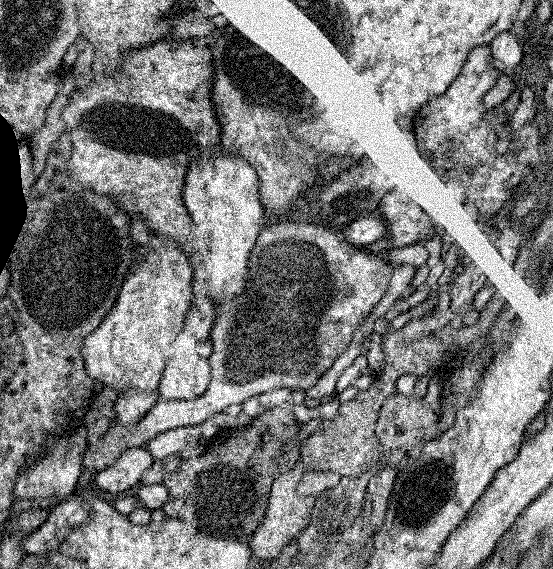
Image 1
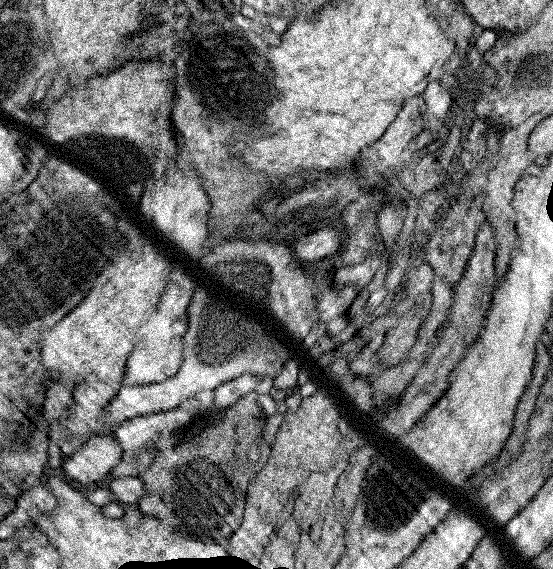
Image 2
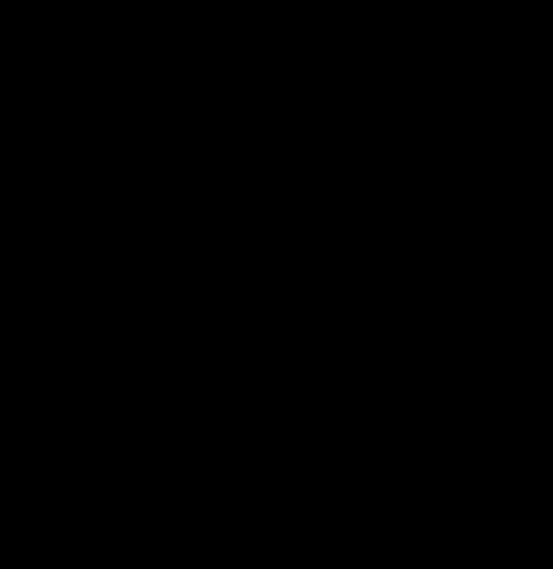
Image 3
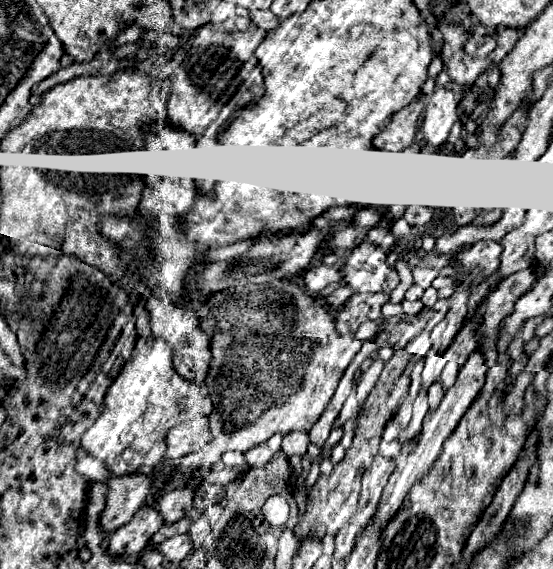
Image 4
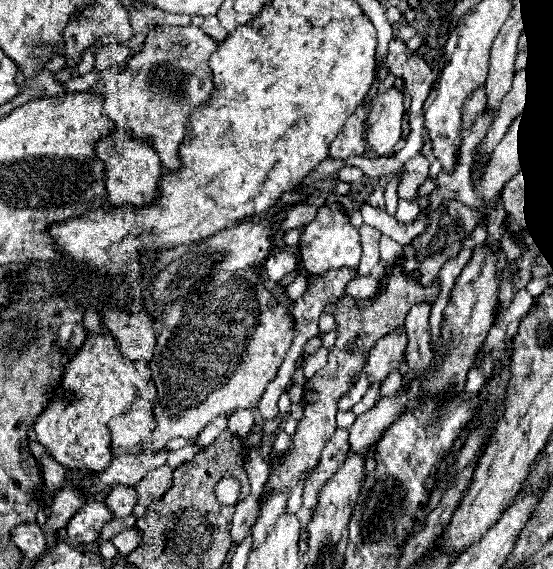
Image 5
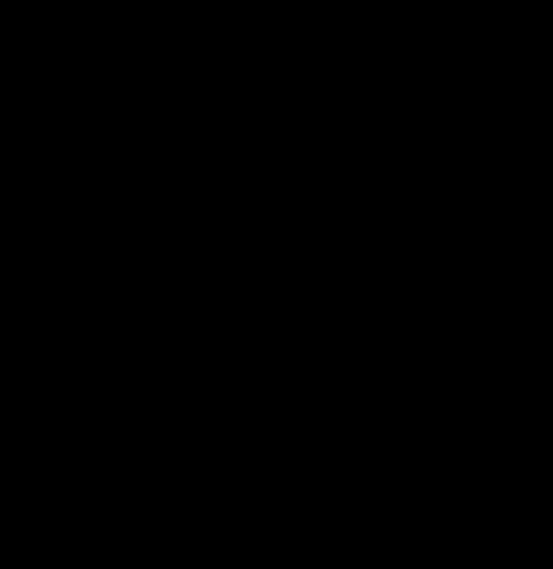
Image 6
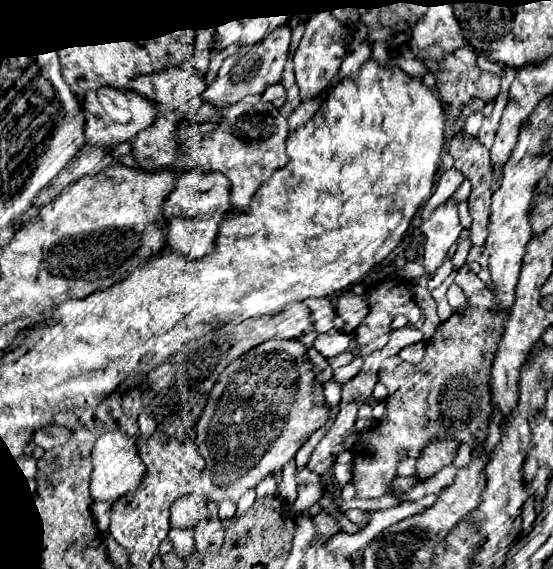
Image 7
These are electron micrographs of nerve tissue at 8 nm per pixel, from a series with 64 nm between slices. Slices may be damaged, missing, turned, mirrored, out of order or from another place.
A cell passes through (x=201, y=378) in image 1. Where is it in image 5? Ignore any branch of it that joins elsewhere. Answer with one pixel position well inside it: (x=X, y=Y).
(x=128, y=431)

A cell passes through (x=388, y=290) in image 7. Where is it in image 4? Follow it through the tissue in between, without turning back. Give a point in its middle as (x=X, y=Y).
(x=368, y=274)

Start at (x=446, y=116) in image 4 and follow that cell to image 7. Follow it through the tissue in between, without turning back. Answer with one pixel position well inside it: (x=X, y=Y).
(x=442, y=229)

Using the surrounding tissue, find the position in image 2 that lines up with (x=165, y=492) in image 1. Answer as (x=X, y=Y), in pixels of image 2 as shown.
(x=140, y=486)

